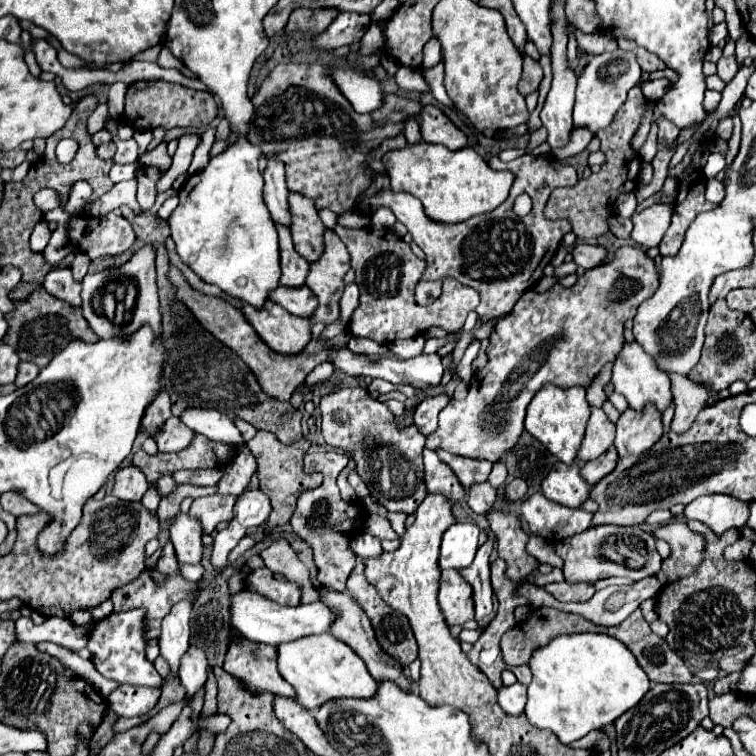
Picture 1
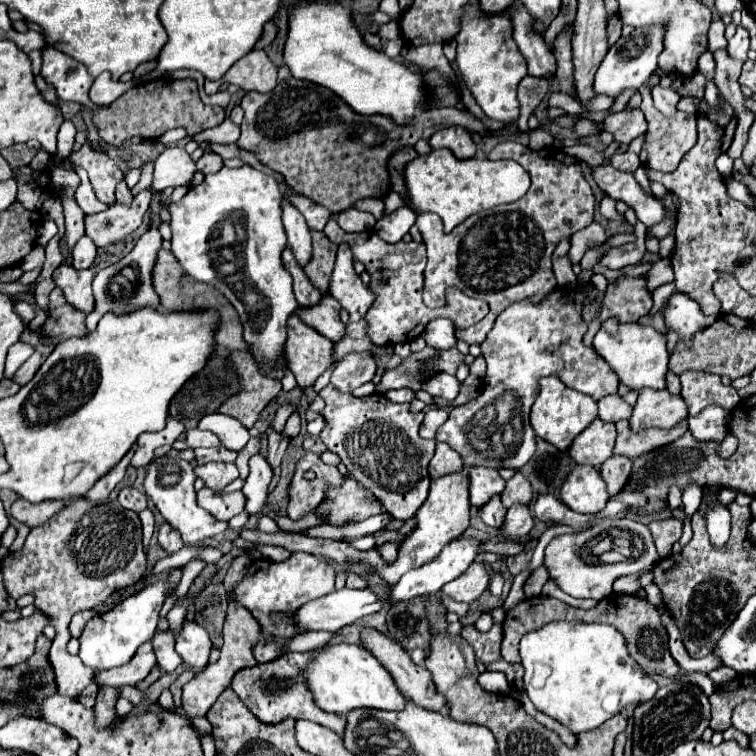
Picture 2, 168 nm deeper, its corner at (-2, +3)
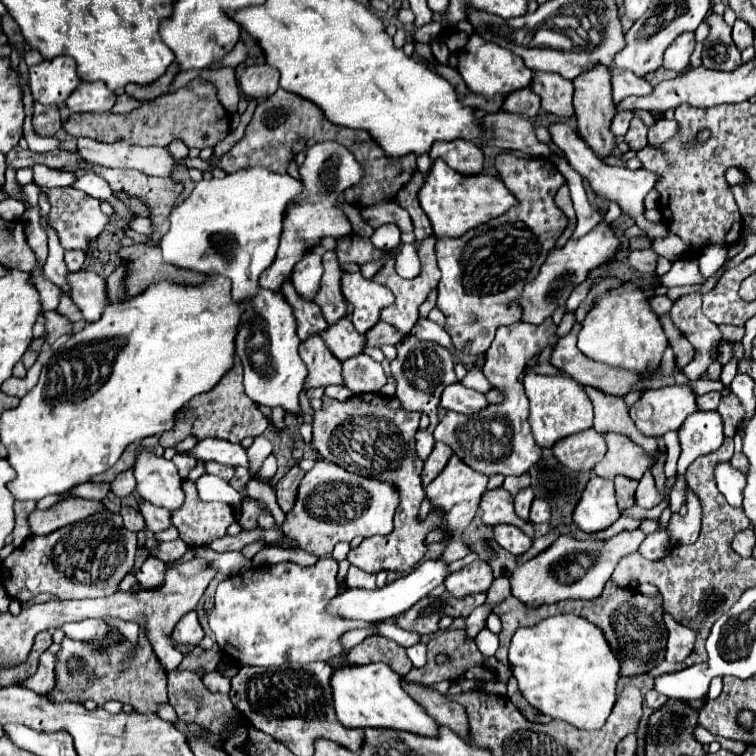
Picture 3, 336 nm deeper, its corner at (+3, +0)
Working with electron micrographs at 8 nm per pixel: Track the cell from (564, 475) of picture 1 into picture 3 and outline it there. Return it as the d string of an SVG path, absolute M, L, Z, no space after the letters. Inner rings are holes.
M593 477L575 507L573 521L585 533L597 533L613 525L621 517L621 511L615 501L615 487L609 479Z

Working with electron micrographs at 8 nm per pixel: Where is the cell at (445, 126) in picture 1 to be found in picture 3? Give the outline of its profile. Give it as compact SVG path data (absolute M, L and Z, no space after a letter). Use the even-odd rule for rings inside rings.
M463 139L437 141L431 147L429 157L433 161L443 159L453 171L467 175L467 177L479 175L483 171L483 151L471 141L463 141Z

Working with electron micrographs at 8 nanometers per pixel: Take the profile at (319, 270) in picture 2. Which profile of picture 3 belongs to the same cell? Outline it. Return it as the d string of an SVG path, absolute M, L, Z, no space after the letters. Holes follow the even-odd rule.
M327 251L323 255L323 279L321 279L321 289L315 297L315 303L321 307L323 317L329 325L337 323L347 315L347 301L341 293L341 269L337 255L333 251Z

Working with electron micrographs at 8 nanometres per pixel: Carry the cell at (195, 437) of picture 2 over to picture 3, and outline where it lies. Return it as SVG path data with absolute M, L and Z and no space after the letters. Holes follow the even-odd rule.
M213 437L203 439L189 451L189 455L199 457L203 461L217 461L217 463L225 463L231 467L249 469L249 459L247 459L247 453L243 451L243 447L227 443L223 439L213 439Z

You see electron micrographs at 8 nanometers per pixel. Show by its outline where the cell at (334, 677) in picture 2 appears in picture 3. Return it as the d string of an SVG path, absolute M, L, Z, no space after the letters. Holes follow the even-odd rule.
M369 663L361 667L347 667L337 669L331 677L333 687L333 703L337 719L351 729L395 729L395 731L409 731L413 735L423 737L437 737L439 725L415 703L409 693L405 693L401 685L401 677L387 665L387 663Z

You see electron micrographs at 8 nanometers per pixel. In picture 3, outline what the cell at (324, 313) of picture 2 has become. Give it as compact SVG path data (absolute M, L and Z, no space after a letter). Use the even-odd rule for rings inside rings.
M347 317L341 319L337 325L331 325L327 331L323 331L321 339L339 361L361 355L365 349L365 335L357 333L351 319Z

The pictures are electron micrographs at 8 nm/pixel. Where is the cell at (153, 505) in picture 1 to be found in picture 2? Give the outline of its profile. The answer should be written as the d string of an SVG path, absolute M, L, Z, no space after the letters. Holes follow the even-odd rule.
M150 508L142 510L140 512L140 520L142 520L142 526L144 526L144 550L148 550L148 542L152 538L152 532L154 532L154 514Z

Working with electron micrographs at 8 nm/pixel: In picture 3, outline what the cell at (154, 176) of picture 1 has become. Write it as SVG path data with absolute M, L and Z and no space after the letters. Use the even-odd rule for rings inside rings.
M43 187L41 191L47 195L49 205L51 205L47 223L49 223L49 227L55 229L63 249L87 249L87 245L109 223L109 217L105 213L101 213L101 209L99 209L99 199L93 199L83 191L77 191L73 187L55 187L55 189Z

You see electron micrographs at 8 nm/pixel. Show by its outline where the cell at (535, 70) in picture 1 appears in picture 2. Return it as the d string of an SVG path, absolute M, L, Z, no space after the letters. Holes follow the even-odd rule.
M526 76L520 82L520 88L518 88L518 100L520 100L520 120L518 120L518 126L520 126L520 130L526 130L528 116L544 100L546 92L548 92L548 82L544 78Z

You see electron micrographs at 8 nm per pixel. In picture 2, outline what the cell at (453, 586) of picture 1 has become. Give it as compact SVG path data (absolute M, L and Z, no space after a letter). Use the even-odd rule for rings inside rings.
M472 562L470 568L462 576L454 578L450 584L444 584L440 592L450 596L456 602L472 604L488 588L488 582L490 582L490 578L488 578L484 566L478 562Z

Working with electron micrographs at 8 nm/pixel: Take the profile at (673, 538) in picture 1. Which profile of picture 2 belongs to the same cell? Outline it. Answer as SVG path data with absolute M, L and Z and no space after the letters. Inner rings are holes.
M668 518L668 520L656 520L656 522L650 522L650 532L654 536L654 544L658 548L658 554L662 558L666 558L670 552L670 546L674 542L680 540L682 536L682 528L684 528L684 522L682 520L676 520L676 518Z

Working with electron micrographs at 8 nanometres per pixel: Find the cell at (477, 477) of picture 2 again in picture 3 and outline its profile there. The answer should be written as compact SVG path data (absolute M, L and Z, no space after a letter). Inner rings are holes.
M503 487L495 489L495 491L487 491L481 499L481 517L487 525L495 527L495 525L515 525L519 527L523 533L527 533L531 539L535 539L533 535L533 525L529 521L523 521L517 517L517 513L513 511L513 495L509 491L505 491Z

